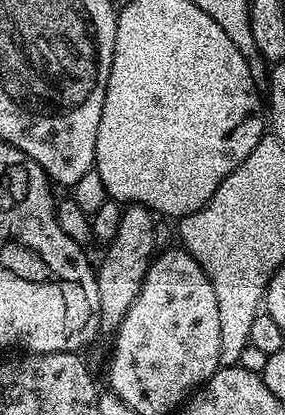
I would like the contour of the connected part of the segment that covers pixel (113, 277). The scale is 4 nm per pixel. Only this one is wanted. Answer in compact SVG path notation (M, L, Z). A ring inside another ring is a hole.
M132 203L124 206L121 222L119 223L119 235L115 235L112 244L105 253L101 265L96 266L97 290L99 291L99 303L101 304L101 326L102 330L116 330L121 321L127 315L131 303L141 290L143 279L149 270L149 262L155 256L153 249L153 220L154 214L143 205Z

